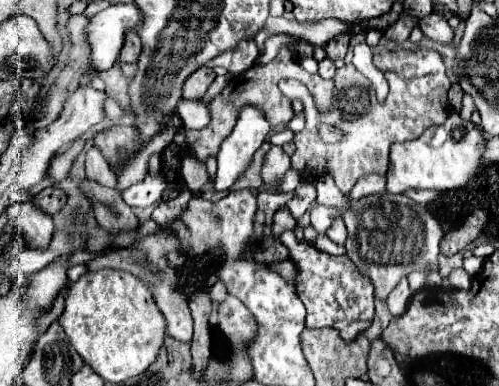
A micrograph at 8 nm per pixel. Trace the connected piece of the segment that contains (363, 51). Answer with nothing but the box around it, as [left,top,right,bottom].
[353,41,389,103]

